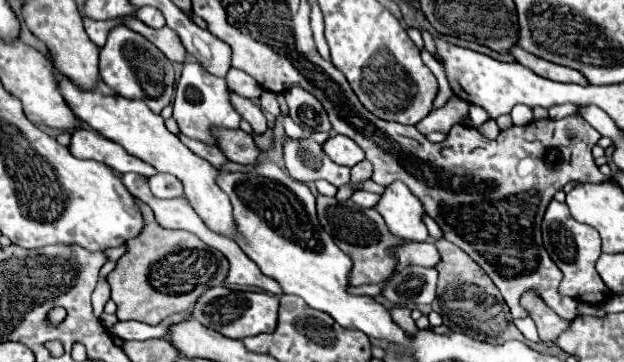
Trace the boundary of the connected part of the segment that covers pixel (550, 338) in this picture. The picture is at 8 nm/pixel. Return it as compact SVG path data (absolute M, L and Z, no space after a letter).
M532 292L524 294L522 306L526 306L526 310L530 310L530 316L538 326L538 334L540 334L542 342L554 342L554 338L558 338L558 334L562 330L566 330L566 326L570 326L570 322L562 322L562 318L558 318L552 310L546 310L546 306L542 306L540 298Z

